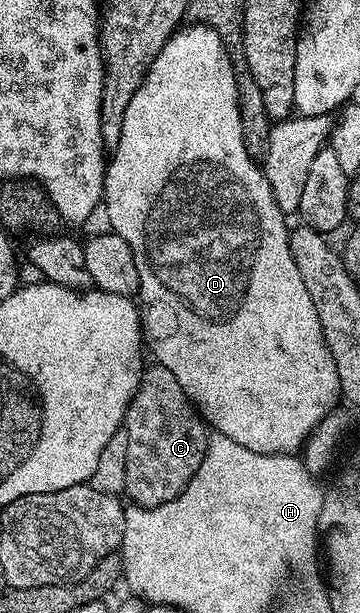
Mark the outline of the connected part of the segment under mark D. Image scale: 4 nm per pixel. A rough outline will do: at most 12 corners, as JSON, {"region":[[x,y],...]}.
{"region":[[182,25],[103,204],[143,342],[216,433],[342,397],[238,71]]}

